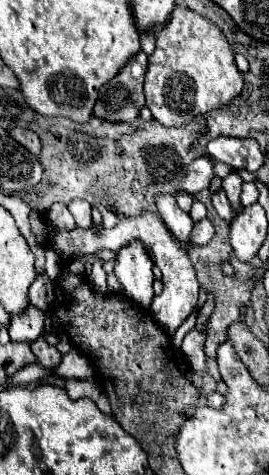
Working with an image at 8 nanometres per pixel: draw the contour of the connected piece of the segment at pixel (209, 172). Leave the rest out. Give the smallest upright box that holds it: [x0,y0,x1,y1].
[176,157,214,195]

